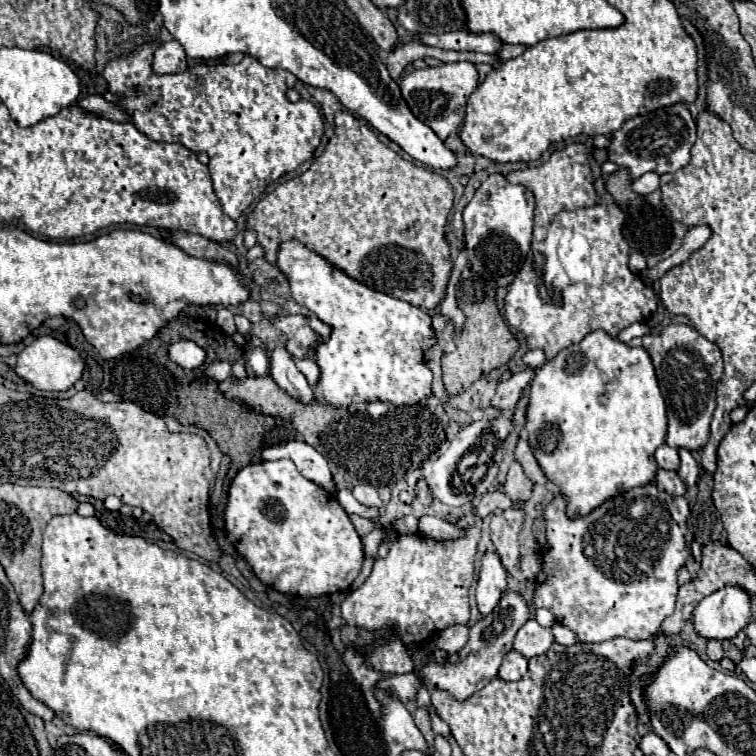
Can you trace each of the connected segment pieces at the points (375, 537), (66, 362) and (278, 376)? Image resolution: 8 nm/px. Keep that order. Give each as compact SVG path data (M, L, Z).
M381 527L374 528L368 535L362 538L362 544L364 545L364 553L369 557L376 557L378 554L379 544L386 536L385 531Z
M52 336L36 338L18 354L18 362L16 362L16 374L28 384L32 384L34 388L44 390L44 392L64 392L72 388L80 380L82 372L84 372L82 356L74 348L70 348L68 344Z
M276 346L272 350L270 376L290 396L294 396L294 398L298 398L302 402L312 402L314 400L314 390L308 386L304 374L296 368L296 364L292 360L292 354L284 346Z

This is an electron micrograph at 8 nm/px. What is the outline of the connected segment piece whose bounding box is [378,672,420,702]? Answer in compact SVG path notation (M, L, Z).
M410 672L410 674L400 674L400 676L392 676L392 678L382 678L378 682L380 688L390 688L394 696L398 696L402 702L408 702L414 698L416 694L416 688L420 686L420 680L416 676L416 672Z

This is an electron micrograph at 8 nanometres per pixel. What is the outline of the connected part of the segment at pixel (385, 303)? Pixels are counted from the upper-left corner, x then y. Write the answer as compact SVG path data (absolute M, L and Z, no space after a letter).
M288 240L280 244L278 268L288 276L294 300L312 310L322 322L332 326L330 340L320 342L316 346L316 362L322 370L318 390L322 392L328 404L350 406L354 402L382 400L400 406L400 404L416 404L426 396L430 396L432 372L424 364L422 352L434 344L434 332L430 316L424 310L360 284L358 280L350 278L344 270L332 266L326 258L322 258L320 254L316 254L298 240Z

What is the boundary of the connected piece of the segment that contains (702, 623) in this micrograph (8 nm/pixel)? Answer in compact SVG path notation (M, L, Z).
M724 586L698 604L692 620L700 636L730 640L752 620L752 594L742 586Z

